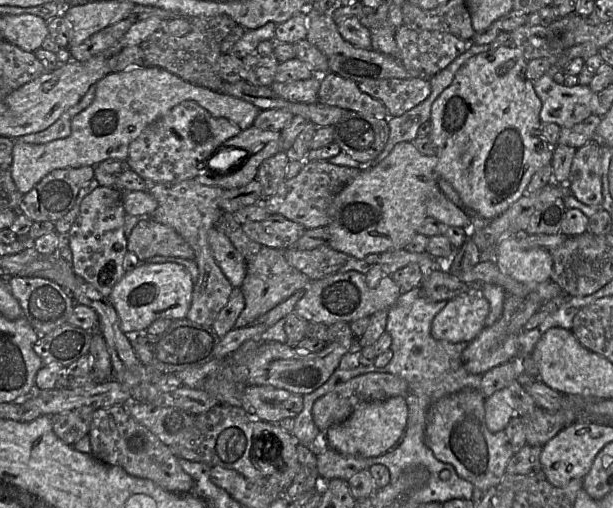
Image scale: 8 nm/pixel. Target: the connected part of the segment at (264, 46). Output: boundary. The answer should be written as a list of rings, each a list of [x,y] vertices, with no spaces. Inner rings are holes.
[[[263,41],[241,59],[246,72],[245,81],[255,86],[270,86],[274,81],[279,62],[274,54],[274,41]]]

